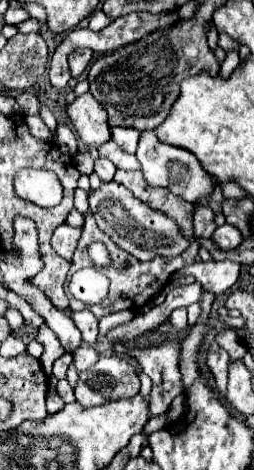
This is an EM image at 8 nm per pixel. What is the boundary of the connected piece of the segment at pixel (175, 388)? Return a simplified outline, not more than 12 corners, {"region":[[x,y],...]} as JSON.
{"region":[[180,341],[142,349],[115,343],[152,379],[150,415],[168,411],[184,391]]}

